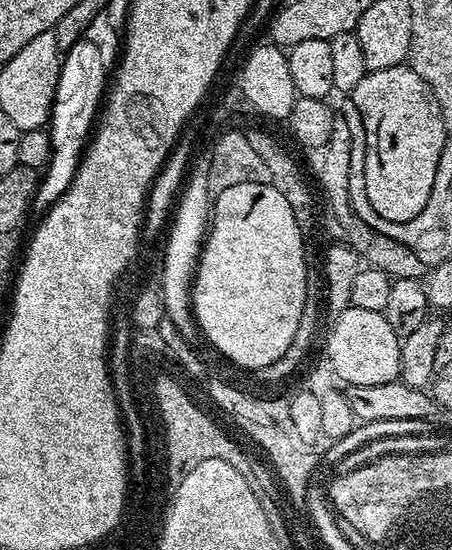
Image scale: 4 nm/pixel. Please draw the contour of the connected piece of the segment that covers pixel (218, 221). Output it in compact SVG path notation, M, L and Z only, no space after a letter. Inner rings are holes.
M242 182L242 186L230 186L230 190L215 193L194 287L202 330L207 330L210 339L216 340L227 356L237 356L244 364L256 364L261 369L282 358L290 346L288 324L298 324L310 287L304 242L306 236L298 228L294 210L290 210L289 203L274 186Z

